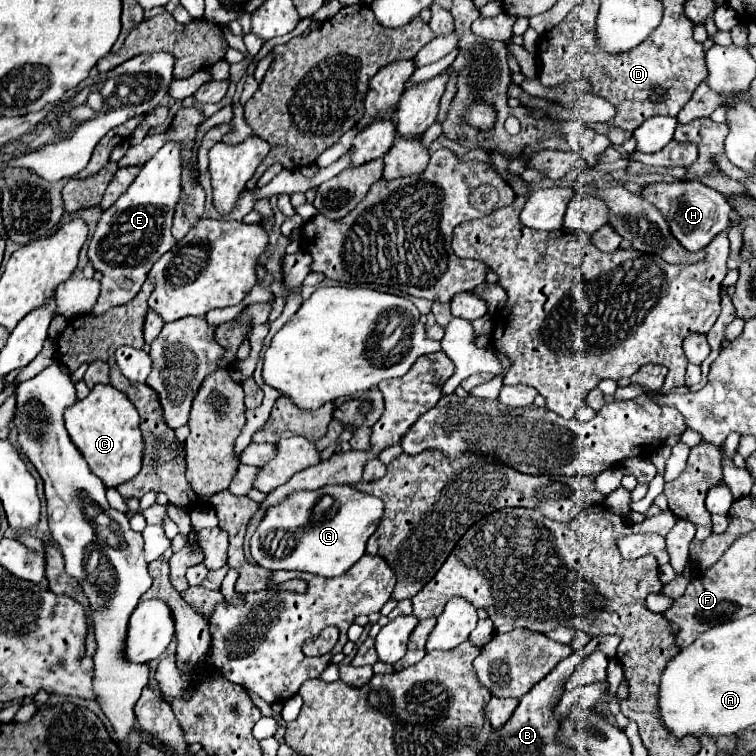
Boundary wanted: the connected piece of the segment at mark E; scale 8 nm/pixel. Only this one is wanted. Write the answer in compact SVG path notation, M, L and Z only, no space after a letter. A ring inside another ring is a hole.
M167 142L145 166L141 166L139 176L127 192L101 214L87 248L93 270L101 272L101 294L93 314L131 302L141 290L153 264L177 244L171 236L171 220L179 202L179 168L181 148L175 142Z

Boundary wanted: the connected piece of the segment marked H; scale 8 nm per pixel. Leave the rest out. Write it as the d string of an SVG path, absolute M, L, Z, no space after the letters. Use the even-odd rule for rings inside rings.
M687 180L687 182L657 182L657 184L647 184L643 186L641 194L643 200L653 204L663 218L669 224L671 236L689 252L699 252L703 250L719 232L723 232L729 226L729 216L727 216L727 202L723 200L723 194L707 188L705 184L697 180Z

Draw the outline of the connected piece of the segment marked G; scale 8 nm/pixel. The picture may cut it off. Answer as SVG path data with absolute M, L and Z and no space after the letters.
M327 484L317 490L291 492L281 504L271 506L261 518L255 534L249 540L253 560L267 570L301 570L319 576L341 576L345 574L363 554L367 540L377 530L383 518L383 502L377 496L359 492L351 484Z

